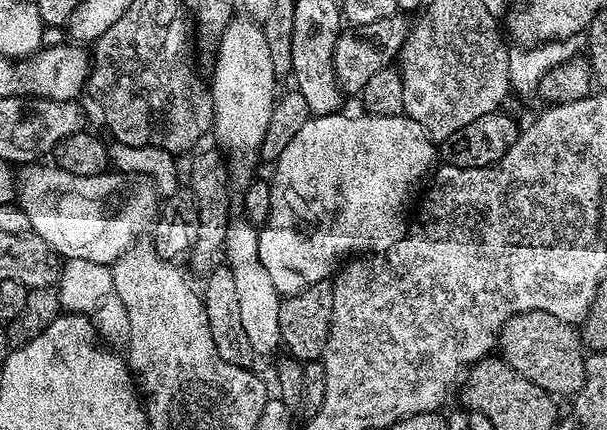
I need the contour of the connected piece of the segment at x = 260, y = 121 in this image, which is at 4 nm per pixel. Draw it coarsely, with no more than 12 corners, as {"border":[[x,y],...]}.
{"border":[[232,19],[211,115],[230,178],[255,167],[277,98],[262,26]]}

